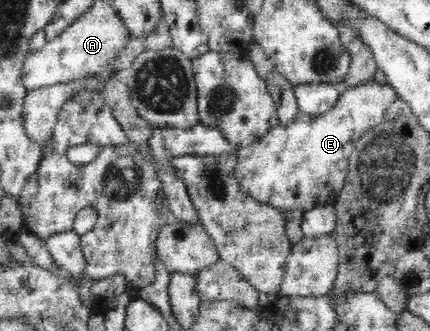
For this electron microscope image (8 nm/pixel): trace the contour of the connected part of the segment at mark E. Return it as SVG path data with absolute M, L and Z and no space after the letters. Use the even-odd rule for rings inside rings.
M375 81L367 85L359 85L355 89L344 89L340 94L337 106L326 113L312 115L305 111L298 111L287 124L279 124L263 134L255 143L240 148L232 167L232 179L240 193L249 196L259 203L269 204L284 213L297 211L311 211L323 206L335 206L343 191L343 183L349 175L349 161L357 141L376 125L383 123L387 109L397 99L389 85L379 85Z

